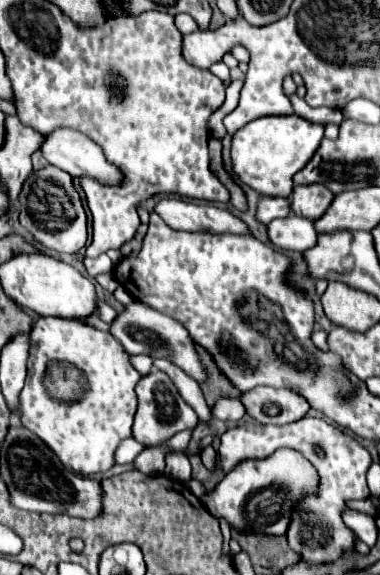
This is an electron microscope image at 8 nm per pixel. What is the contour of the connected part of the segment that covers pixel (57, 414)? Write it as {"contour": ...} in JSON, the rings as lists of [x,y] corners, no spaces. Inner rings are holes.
{"contour":[[[40,317],[30,333],[30,355],[26,361],[26,385],[20,393],[22,425],[38,435],[62,461],[62,465],[80,475],[108,471],[114,465],[118,441],[130,437],[130,425],[136,413],[134,387],[140,375],[128,361],[120,343],[104,331],[78,321],[60,317]],[[50,363],[68,363],[76,367],[84,381],[86,393],[74,403],[58,401],[48,395],[44,377]]]}

